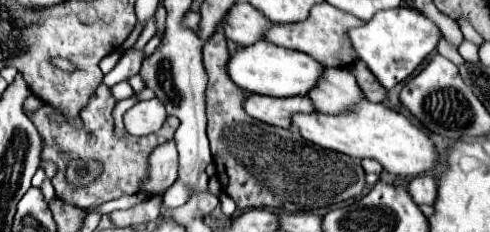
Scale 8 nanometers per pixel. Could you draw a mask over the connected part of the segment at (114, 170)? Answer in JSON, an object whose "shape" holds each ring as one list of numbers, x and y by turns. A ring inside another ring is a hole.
{"shape":[[101,84,95,92,95,96,89,100,87,108,79,114,81,122,83,122,83,128,81,130,75,130,59,112,57,108,45,104,41,106,33,116,33,124,37,126,43,142,45,142,45,148,43,148,43,154,41,154,41,160,53,160,57,166,59,166,59,172,57,176,53,178,53,184,55,184,55,192,59,198,67,200,67,202,73,202,81,208,95,208,95,206,101,206,103,202,109,202,109,200,115,200,115,198,121,198,123,194,137,194,139,188,141,188,141,182,145,182,145,176,149,176,149,154,169,142,173,138,173,132,177,130,179,126,179,120,169,116,165,126,149,136,141,136,141,138,135,138,135,136,123,136,119,138,115,134,115,122,113,122,113,108,115,108,117,100,113,98,111,94,111,88],[69,160,99,160,103,164,103,174,93,182,89,184,87,188,79,188,79,190,73,190,67,182,65,182,65,166]]}

